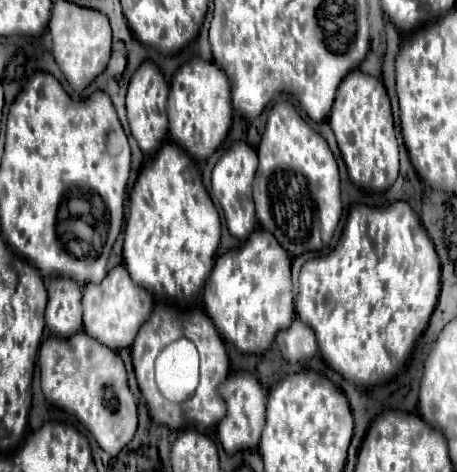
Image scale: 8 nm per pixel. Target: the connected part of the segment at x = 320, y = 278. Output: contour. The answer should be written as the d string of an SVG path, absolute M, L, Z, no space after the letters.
M394 202L394 204L386 206L386 208L354 206L350 210L350 214L348 214L348 222L346 222L346 228L344 228L344 232L340 236L340 242L338 242L336 250L332 250L328 256L314 258L314 260L310 260L310 262L306 262L302 266L302 270L300 270L300 288L298 290L300 292L296 296L296 316L314 330L320 354L326 360L326 364L332 370L336 370L338 374L342 374L346 380L354 382L356 386L376 386L376 384L390 382L402 370L402 366L408 360L406 356L412 354L412 348L414 348L416 340L426 330L430 314L434 312L436 302L438 302L438 294L440 294L440 262L438 262L436 250L432 246L432 240L428 238L428 234L424 230L424 226L420 224L418 216L414 214L414 210L406 202Z

